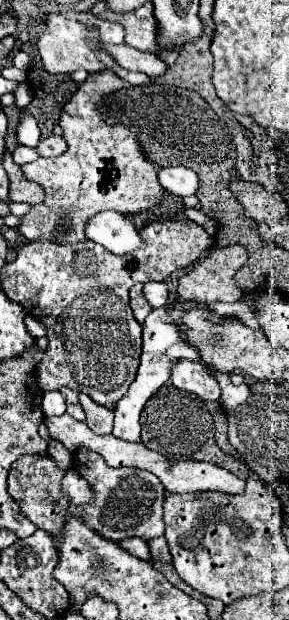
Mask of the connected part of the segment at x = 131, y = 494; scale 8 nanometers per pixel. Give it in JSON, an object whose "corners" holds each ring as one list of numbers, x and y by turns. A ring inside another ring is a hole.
{"corners":[[88,448,76,450,72,468,88,480,94,492,94,498,92,498,92,504,70,508,70,512,74,516,80,516,80,520,84,520,84,524,88,524,88,528,92,528,98,536,118,542,130,536,150,540,164,534,162,502,164,502,166,490,154,474,138,468,112,468,96,452]]}

